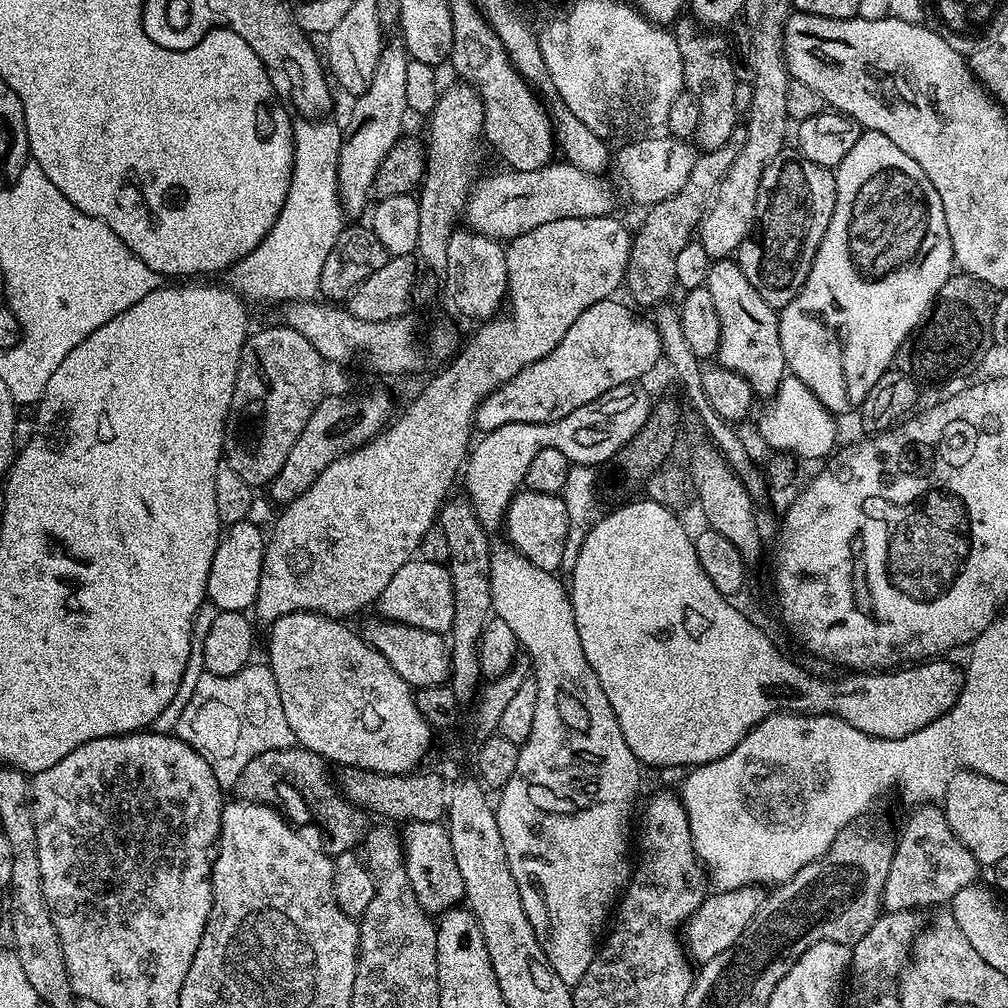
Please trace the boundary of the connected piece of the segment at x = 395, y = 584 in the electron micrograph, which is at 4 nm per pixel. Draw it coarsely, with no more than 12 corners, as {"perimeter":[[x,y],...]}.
{"perimeter":[[413,558],[390,578],[379,615],[448,634],[447,567]]}

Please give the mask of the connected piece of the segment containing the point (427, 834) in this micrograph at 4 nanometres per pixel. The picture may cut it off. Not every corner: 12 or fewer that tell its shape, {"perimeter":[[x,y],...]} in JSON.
{"perimeter":[[408,822],[404,865],[418,906],[449,912],[464,887],[447,827]]}

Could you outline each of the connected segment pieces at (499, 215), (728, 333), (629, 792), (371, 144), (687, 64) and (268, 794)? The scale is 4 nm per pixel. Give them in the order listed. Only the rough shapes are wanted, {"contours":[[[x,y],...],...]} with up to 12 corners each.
{"contours":[[[556,163],[485,175],[467,227],[507,242],[558,218],[606,216],[608,178]],[[732,258],[706,286],[722,326],[719,367],[757,397],[786,375],[777,309]],[[492,544],[538,686],[495,801],[526,918],[575,986],[630,879],[642,765],[559,575]],[[389,39],[351,101],[336,171],[340,205],[360,218],[382,158],[402,138],[403,39]],[[691,15],[675,21],[684,87],[698,98],[697,149],[734,134],[730,44]],[[270,750],[238,774],[239,799],[317,824],[338,857],[370,823],[326,761]]]}

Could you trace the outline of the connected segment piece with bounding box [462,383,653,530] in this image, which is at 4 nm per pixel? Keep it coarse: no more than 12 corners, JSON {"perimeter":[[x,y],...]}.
{"perimeter":[[622,384],[549,424],[483,433],[462,469],[482,526],[503,525],[538,450],[609,463],[653,401]]}

